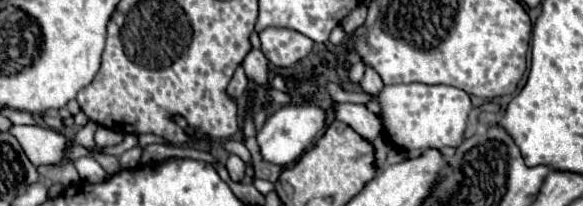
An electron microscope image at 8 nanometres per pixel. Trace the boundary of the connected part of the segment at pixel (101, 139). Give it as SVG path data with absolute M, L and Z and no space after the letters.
M99 126L99 128L97 128L97 134L95 134L95 144L97 144L99 148L115 146L115 144L119 144L121 140L123 140L123 134L113 132L113 130L109 130L109 128L103 128L103 126Z

